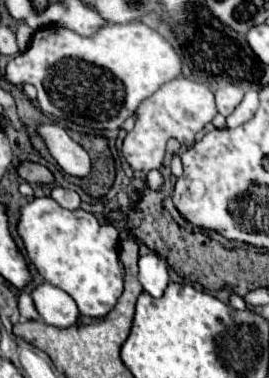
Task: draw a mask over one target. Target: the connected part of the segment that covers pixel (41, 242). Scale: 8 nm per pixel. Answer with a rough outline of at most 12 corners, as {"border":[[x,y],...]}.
{"border":[[52,197],[20,207],[44,281],[104,317],[124,287],[118,229]]}

